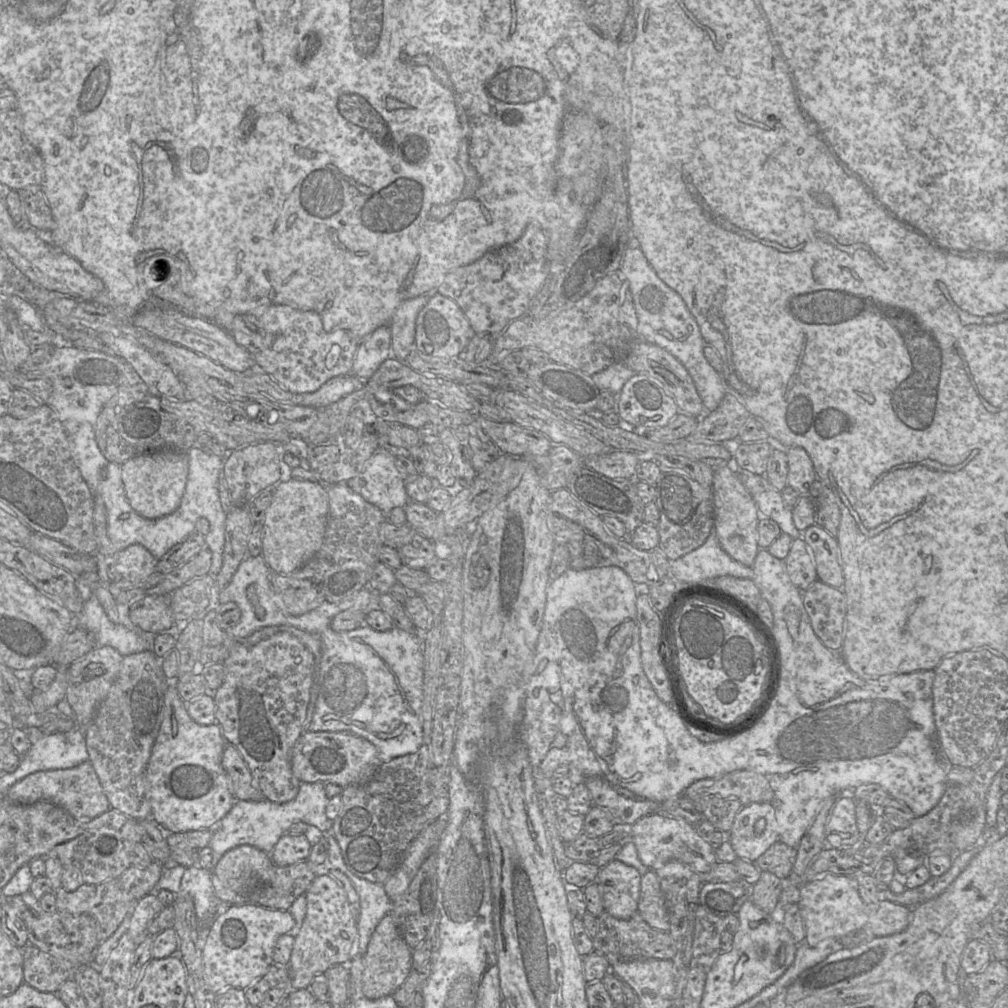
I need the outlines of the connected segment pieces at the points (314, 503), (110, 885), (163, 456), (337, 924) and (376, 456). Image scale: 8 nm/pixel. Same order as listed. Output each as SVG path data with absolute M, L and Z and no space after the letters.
M291 478L279 481L273 488L272 502L266 511L263 527L262 556L271 569L278 574L288 575L300 569L320 549L326 530L329 513L328 494L323 483Z
M119 879L96 885L84 883L74 891L66 891L63 888L59 888L54 894L57 912L72 915L88 914L94 918L99 942L106 940L117 930L125 916L133 912L134 905L137 902L122 889Z
M162 449L134 456L121 464L126 497L134 511L147 519L174 512L180 505L189 471L187 451Z
M318 874L307 891L307 911L295 936L288 965L289 990L309 989L317 974L324 974L336 965L347 965L358 948L358 918L354 915L346 892L328 874Z
M379 448L366 461L362 472L346 484L367 502L387 515L393 508L402 507L410 501L405 481L397 471L395 456Z

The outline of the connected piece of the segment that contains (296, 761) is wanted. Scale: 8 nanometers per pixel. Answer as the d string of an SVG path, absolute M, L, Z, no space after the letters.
M304 731L292 754L292 771L301 783L333 783L342 788L369 781L382 764L377 748L370 741L345 731Z

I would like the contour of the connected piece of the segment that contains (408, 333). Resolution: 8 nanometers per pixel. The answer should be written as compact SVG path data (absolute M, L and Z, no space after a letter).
M421 294L403 301L390 321L391 356L399 361L405 361L415 347L416 318L430 296Z

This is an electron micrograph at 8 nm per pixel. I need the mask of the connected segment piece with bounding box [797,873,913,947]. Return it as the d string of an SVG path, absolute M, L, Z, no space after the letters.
M821 875L799 887L798 906L805 926L805 942L815 947L825 939L841 939L858 930L875 936L888 936L904 931L910 923L912 908L888 900L866 905L861 899L855 880L846 875Z

